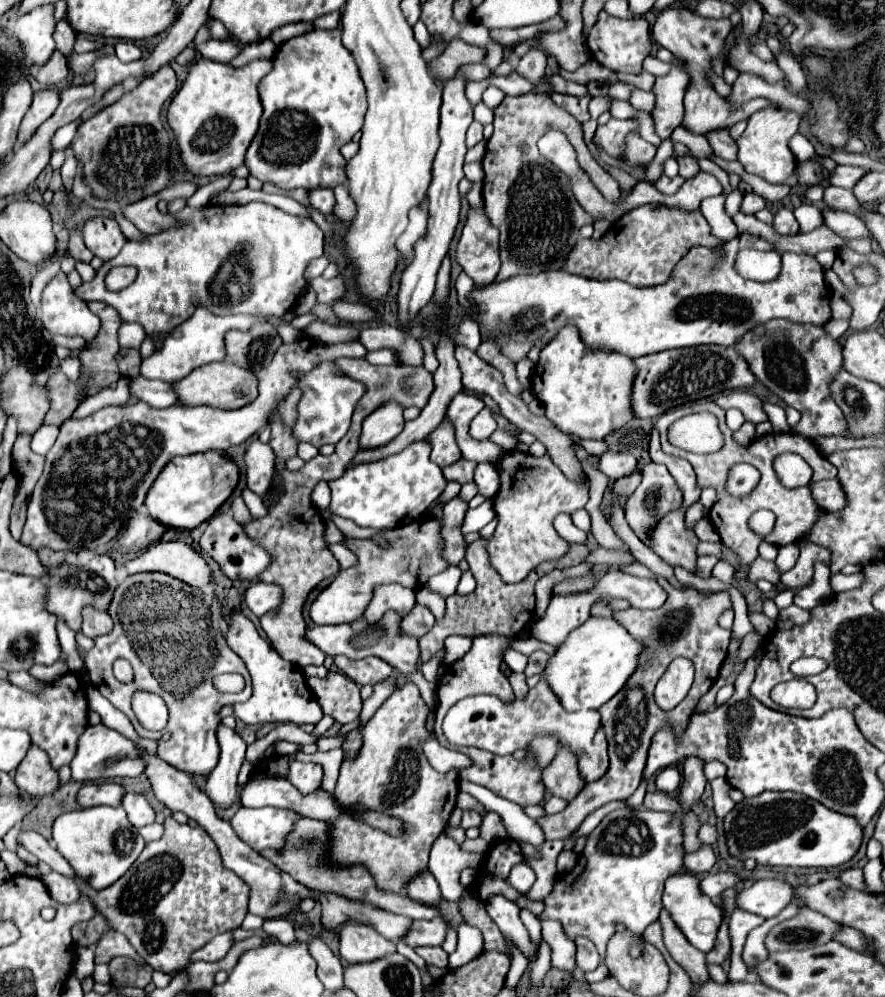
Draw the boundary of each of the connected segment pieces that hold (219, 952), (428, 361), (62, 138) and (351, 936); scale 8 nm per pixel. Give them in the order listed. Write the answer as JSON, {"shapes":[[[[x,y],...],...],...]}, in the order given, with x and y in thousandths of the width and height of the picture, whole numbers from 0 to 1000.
{"shapes":[[[[254,935],[254,937],[247,937],[243,939],[243,943],[238,943],[236,947],[232,947],[220,959],[218,963],[250,963],[259,951],[263,949],[263,935]]],[[[476,339],[476,345],[478,345],[478,349],[480,349],[480,363],[478,363],[478,367],[480,367],[485,373],[492,373],[492,371],[494,371],[492,349],[489,349],[489,345],[487,345],[482,339]]],[[[94,118],[82,120],[76,126],[69,126],[60,136],[60,150],[71,150],[73,146],[78,146],[82,142],[82,138],[87,136],[87,128],[92,122],[94,122]]],[[[390,925],[383,935],[383,955],[392,965],[403,967],[446,955],[446,945],[433,941],[415,927]]]]}

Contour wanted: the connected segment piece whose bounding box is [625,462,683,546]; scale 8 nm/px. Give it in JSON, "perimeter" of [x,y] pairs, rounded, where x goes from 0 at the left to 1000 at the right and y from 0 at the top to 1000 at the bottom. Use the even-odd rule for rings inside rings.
{"perimeter":[[[736,463],[736,465],[731,465],[724,473],[727,473],[727,481],[724,481],[724,485],[720,487],[720,493],[715,493],[715,495],[708,499],[708,504],[706,504],[706,520],[708,520],[708,526],[713,528],[713,532],[720,536],[720,540],[722,540],[729,548],[733,548],[733,538],[736,538],[740,526],[745,526],[745,522],[747,522],[751,516],[756,516],[756,514],[769,510],[772,493],[767,491],[767,487],[763,485],[763,481],[760,481],[760,477],[756,475],[754,467],[749,467],[749,465]]]}

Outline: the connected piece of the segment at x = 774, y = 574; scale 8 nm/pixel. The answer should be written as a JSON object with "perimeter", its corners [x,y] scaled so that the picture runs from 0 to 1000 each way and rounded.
{"perimeter":[[[855,560],[851,566],[849,566],[849,572],[846,572],[846,582],[849,584],[855,584],[858,580],[864,580],[869,582],[871,586],[880,586],[880,578],[882,574],[878,572],[876,564],[867,564],[862,560]]]}

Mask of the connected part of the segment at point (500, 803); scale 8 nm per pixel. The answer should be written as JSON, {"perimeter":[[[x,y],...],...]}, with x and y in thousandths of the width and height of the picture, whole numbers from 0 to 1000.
{"perimeter":[[[528,782],[519,784],[519,792],[532,796],[550,814],[564,816],[577,843],[593,845],[593,847],[600,847],[605,851],[616,845],[616,837],[614,837],[611,828],[602,820],[598,820],[586,806],[580,806],[580,804],[557,796],[555,792],[539,788],[539,786],[532,786]]]}

